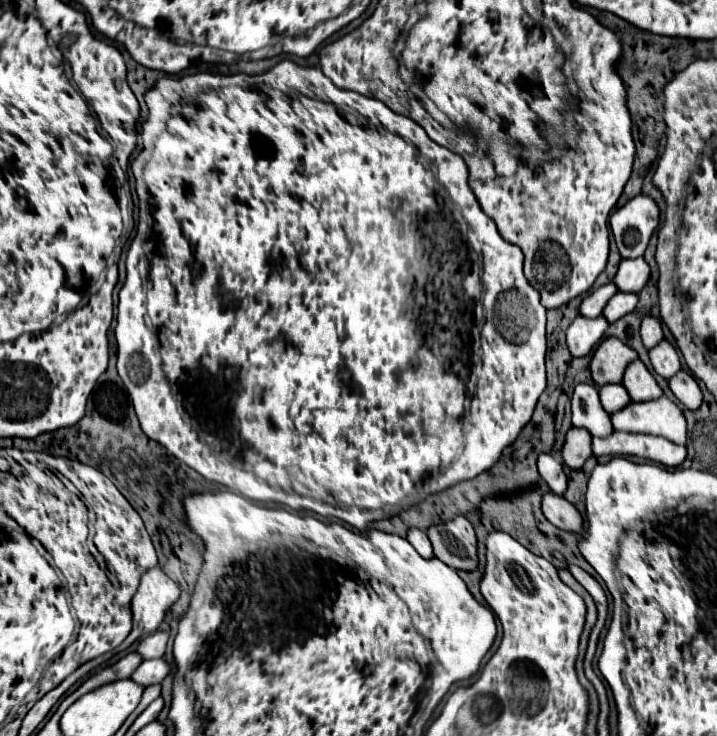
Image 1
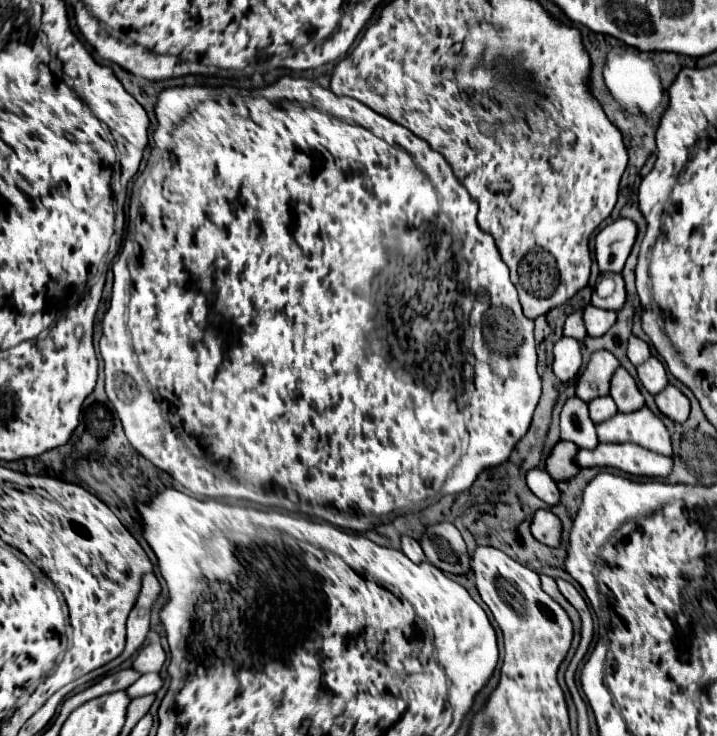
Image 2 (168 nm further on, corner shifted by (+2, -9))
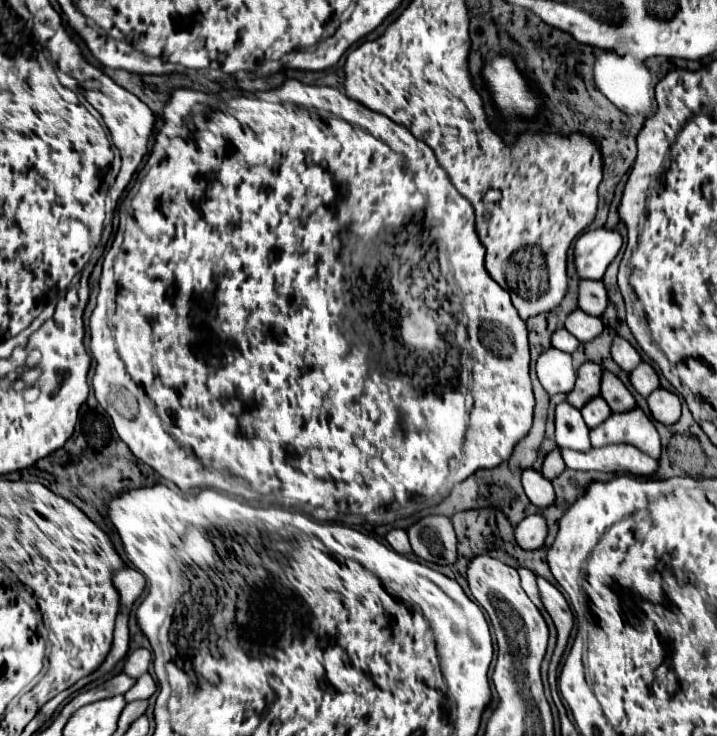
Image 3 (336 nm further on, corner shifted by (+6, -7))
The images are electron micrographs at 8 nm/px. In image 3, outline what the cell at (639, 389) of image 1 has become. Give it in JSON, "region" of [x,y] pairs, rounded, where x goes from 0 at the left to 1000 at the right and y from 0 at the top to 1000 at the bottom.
{"region":[[[841,505],[841,516],[838,516],[838,538],[844,541],[844,546],[849,549],[849,554],[855,560],[874,560],[880,554],[886,554],[886,543],[880,538],[880,533],[869,524],[869,519],[852,508],[852,505]]]}

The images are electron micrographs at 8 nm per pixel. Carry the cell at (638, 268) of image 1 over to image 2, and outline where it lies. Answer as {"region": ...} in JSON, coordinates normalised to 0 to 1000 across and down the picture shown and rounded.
{"region":[[[849,370],[849,372],[844,372],[844,375],[855,378],[858,386],[861,386],[861,391],[858,391],[858,397],[855,397],[849,405],[838,405],[838,402],[827,399],[824,413],[833,416],[833,418],[844,418],[844,421],[858,421],[858,424],[861,424],[863,418],[869,418],[869,413],[872,413],[872,408],[874,408],[874,394],[872,394],[869,375],[866,375],[866,372],[855,372],[855,370]]]}

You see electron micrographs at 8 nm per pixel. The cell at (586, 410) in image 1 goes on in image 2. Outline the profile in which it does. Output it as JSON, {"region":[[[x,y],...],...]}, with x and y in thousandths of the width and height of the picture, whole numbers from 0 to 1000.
{"region":[[[805,538],[791,541],[782,557],[782,595],[796,598],[808,609],[821,609],[821,611],[835,603],[830,576],[821,568],[821,552]]]}

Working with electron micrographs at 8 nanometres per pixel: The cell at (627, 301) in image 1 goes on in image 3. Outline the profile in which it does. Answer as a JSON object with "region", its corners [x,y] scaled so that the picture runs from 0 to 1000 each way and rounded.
{"region":[[[802,421],[791,429],[788,448],[794,448],[794,454],[799,454],[808,465],[821,465],[824,459],[833,459],[833,454],[838,454],[841,438],[838,432],[819,429],[813,421]]]}

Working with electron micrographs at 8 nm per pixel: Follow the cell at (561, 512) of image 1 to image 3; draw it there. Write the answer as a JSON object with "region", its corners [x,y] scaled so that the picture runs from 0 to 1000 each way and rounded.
{"region":[[[755,698],[729,704],[718,717],[718,734],[729,747],[749,747],[757,742],[763,728],[763,709]]]}

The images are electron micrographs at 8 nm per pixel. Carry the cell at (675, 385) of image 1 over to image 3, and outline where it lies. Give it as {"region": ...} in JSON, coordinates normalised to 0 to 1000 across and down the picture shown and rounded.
{"region":[[[916,527],[905,541],[902,541],[902,549],[905,549],[905,557],[908,557],[908,565],[933,579],[933,576],[941,576],[950,565],[950,546],[944,541],[944,535],[939,533],[930,533],[925,527]]]}

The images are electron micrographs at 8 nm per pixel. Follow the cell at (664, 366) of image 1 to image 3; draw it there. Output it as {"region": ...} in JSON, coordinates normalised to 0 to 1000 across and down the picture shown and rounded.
{"region":[[[894,492],[894,495],[877,508],[877,516],[880,516],[880,524],[883,524],[897,541],[902,541],[911,530],[919,527],[919,514],[916,514],[914,503],[911,503],[902,492]]]}

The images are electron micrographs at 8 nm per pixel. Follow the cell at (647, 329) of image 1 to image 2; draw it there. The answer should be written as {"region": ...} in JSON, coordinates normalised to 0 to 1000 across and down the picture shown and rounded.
{"region":[[[880,457],[880,459],[877,459],[874,484],[880,486],[880,492],[883,492],[886,497],[891,497],[891,495],[897,495],[897,492],[908,484],[908,473],[905,473],[905,467],[902,467],[900,462],[894,462],[894,459],[888,459],[888,457]]]}

